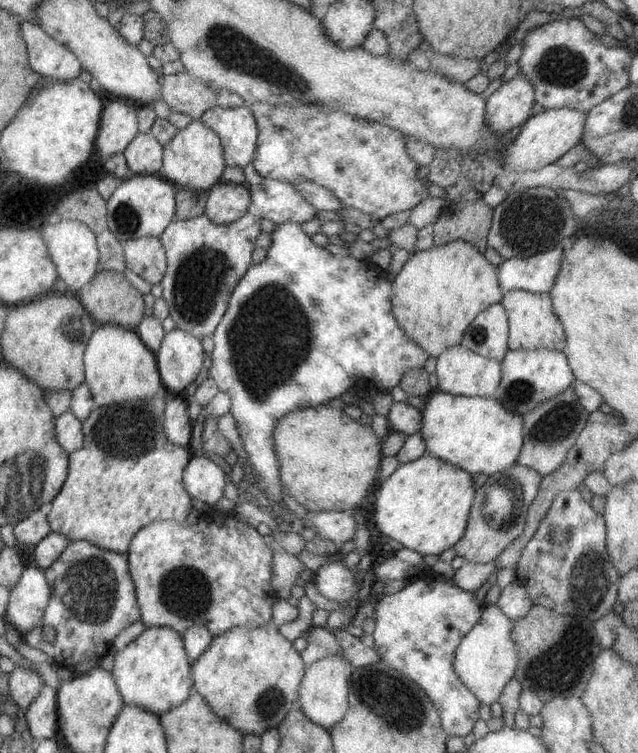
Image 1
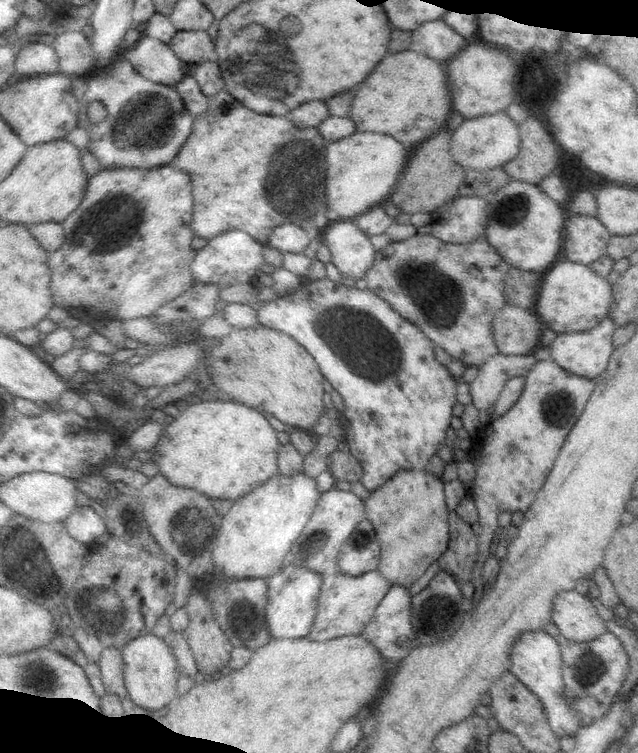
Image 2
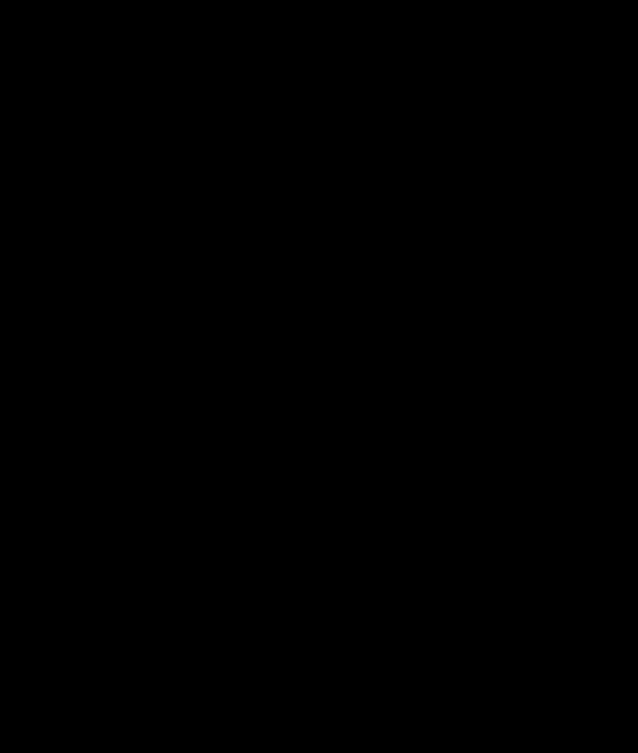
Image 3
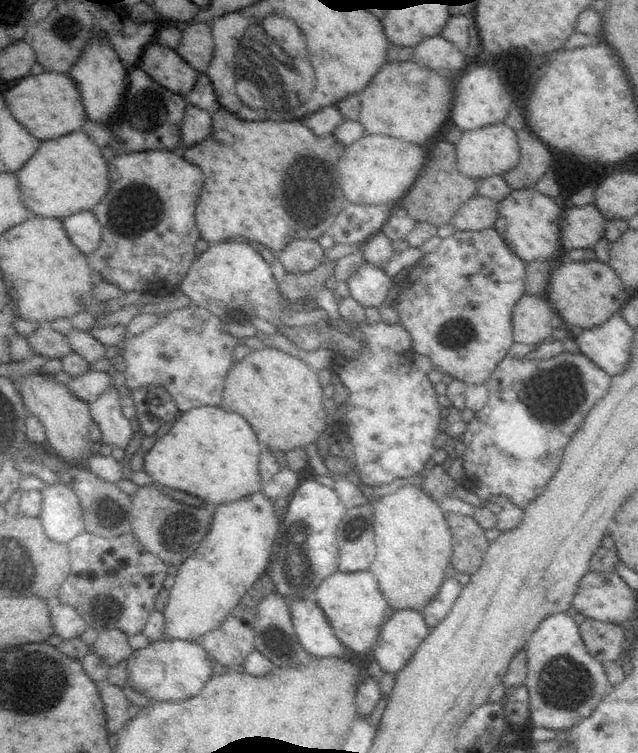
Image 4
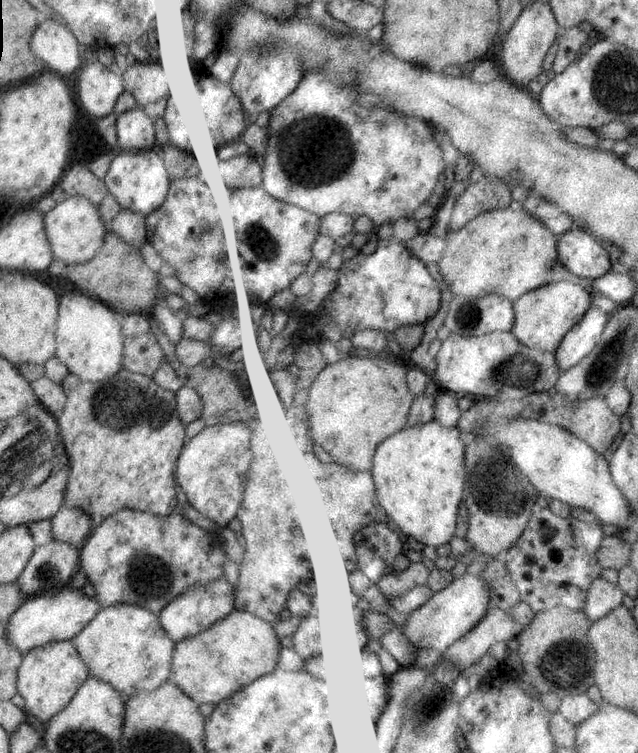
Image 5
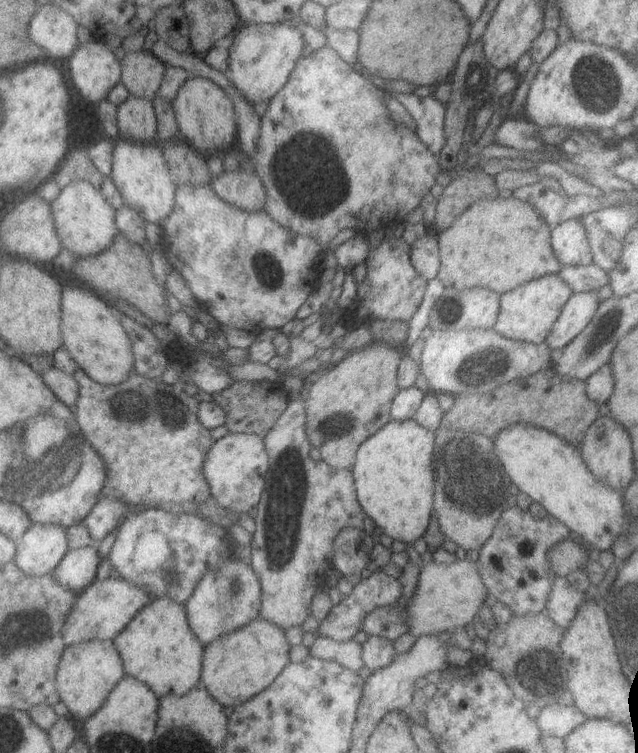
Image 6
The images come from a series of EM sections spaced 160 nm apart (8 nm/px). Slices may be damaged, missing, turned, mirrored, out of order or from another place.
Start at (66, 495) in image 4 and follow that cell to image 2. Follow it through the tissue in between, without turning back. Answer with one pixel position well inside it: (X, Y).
(84, 524)

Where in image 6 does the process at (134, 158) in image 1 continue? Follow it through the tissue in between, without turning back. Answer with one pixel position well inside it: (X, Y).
(136, 118)

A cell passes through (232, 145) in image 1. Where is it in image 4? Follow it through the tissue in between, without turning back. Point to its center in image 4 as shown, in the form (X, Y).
(609, 346)

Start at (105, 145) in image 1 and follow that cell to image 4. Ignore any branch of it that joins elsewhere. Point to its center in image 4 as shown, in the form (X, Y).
(621, 195)

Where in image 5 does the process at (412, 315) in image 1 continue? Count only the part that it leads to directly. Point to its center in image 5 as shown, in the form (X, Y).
(498, 251)

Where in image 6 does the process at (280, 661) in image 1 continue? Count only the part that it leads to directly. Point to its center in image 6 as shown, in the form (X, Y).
(235, 669)

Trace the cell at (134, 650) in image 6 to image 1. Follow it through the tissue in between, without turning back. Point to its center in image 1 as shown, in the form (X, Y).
(153, 673)

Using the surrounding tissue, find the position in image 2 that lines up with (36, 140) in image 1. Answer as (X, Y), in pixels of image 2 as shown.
(605, 113)

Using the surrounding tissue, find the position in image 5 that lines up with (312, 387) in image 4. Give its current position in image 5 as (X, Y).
(338, 381)

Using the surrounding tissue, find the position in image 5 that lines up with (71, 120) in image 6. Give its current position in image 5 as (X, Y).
(69, 130)

